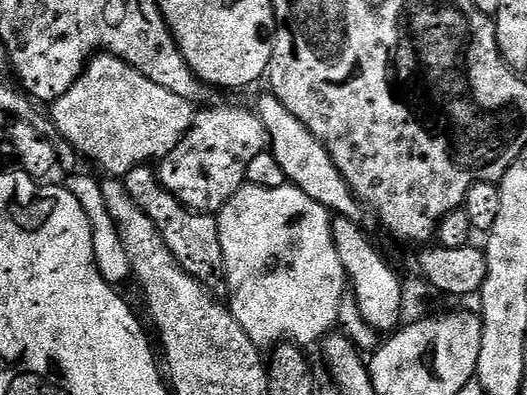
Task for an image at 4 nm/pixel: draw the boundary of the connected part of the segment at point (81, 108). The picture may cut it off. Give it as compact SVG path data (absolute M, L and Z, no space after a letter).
M90 61L73 87L52 103L58 132L109 176L123 176L131 168L166 158L191 128L194 103L140 76L117 78L118 67L112 61L97 61Z

